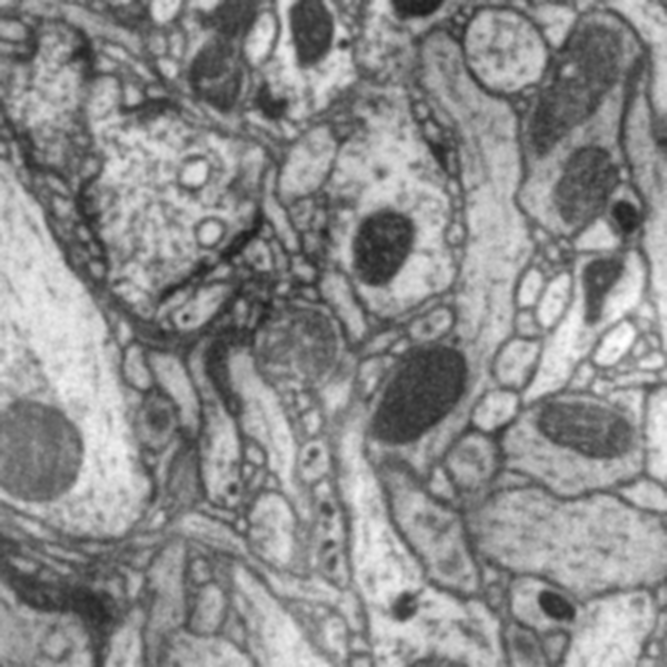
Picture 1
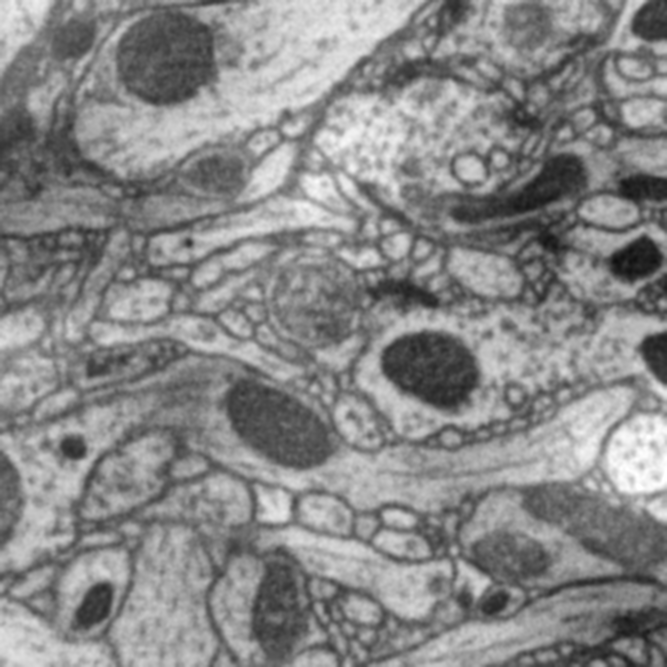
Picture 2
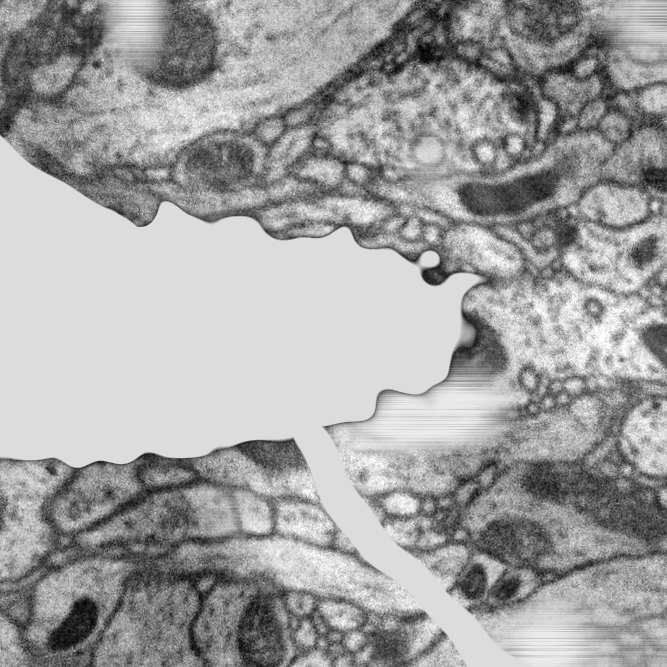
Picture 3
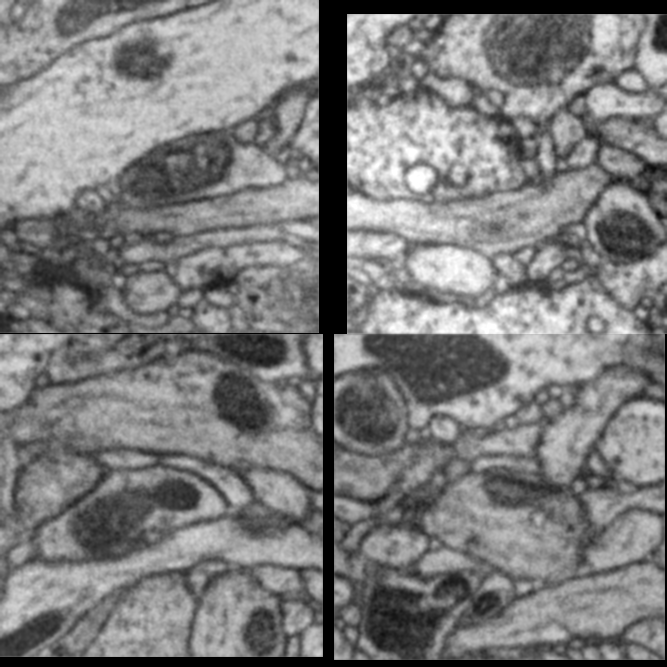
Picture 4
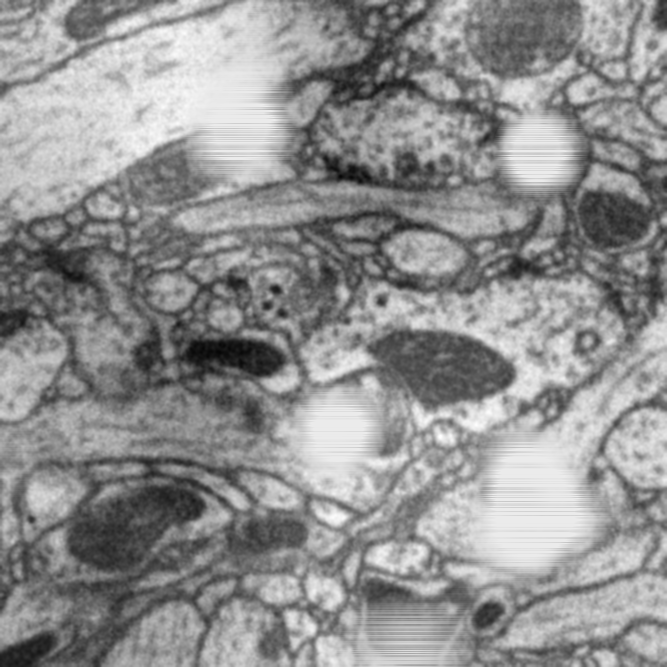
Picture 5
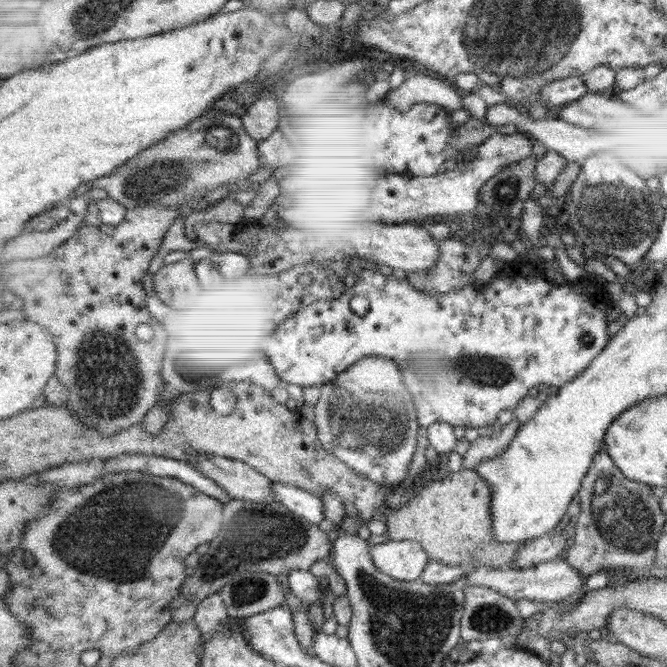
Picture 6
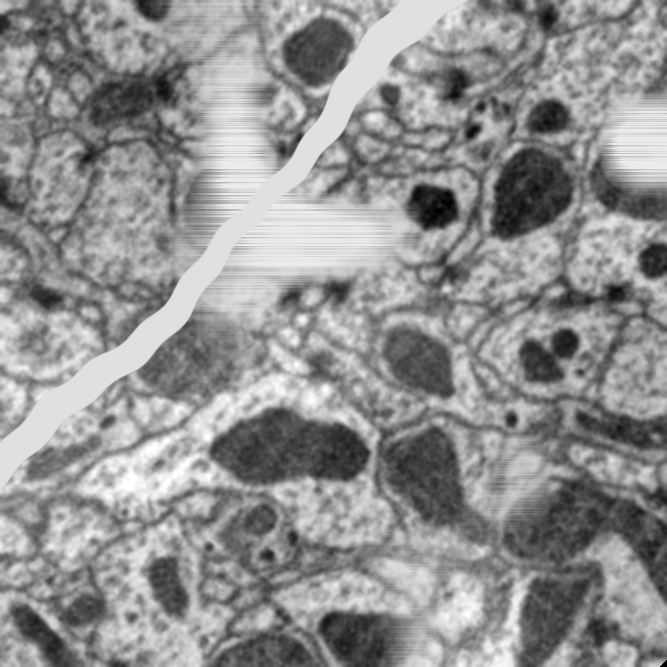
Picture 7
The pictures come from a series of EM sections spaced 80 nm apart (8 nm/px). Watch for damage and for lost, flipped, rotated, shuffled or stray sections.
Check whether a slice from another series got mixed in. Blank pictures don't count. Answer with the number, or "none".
7

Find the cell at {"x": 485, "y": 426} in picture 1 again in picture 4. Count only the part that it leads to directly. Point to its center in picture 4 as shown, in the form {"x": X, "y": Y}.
{"x": 239, "y": 494}

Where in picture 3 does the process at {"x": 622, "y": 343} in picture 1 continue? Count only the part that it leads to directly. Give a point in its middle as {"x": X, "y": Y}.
{"x": 343, "y": 616}

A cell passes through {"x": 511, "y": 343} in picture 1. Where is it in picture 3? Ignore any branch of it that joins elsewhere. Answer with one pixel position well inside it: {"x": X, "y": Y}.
{"x": 296, "y": 518}

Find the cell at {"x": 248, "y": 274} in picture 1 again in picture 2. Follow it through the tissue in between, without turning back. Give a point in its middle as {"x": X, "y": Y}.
{"x": 321, "y": 187}

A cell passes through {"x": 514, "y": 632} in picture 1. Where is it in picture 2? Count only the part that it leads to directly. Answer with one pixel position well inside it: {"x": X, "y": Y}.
{"x": 41, "y": 579}

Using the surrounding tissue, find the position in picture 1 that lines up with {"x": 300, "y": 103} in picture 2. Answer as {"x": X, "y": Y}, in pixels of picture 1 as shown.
{"x": 101, "y": 329}

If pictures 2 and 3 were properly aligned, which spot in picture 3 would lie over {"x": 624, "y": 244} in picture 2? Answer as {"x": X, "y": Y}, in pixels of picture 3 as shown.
{"x": 629, "y": 239}

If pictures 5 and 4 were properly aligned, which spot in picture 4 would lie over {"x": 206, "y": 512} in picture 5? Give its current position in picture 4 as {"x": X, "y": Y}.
{"x": 195, "y": 502}

